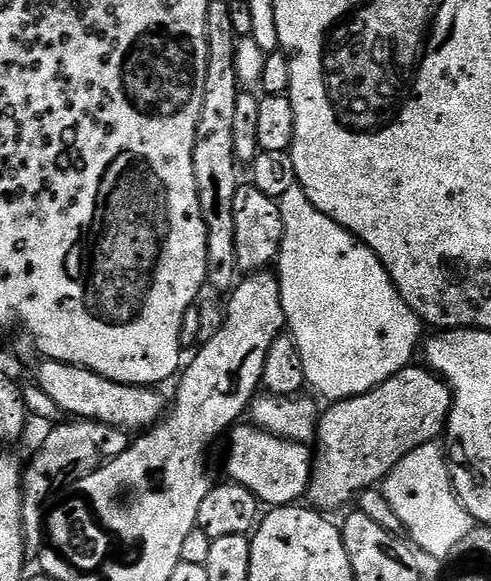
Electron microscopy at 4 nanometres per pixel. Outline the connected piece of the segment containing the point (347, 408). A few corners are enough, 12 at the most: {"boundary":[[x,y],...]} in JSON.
{"boundary":[[404,368],[335,401],[311,507],[353,503],[445,435],[452,389]]}

